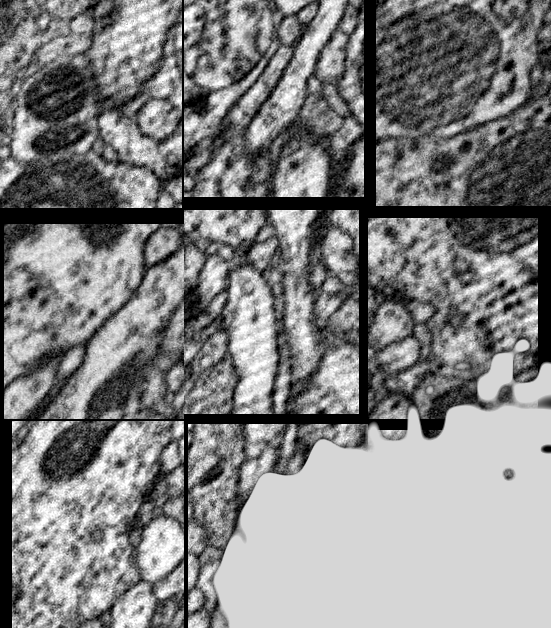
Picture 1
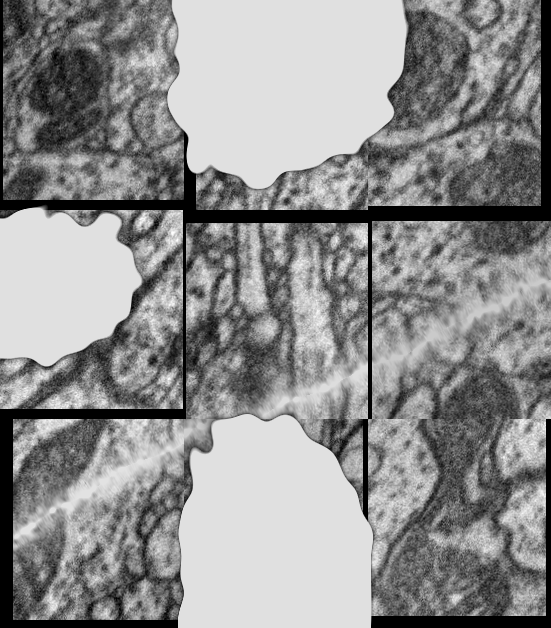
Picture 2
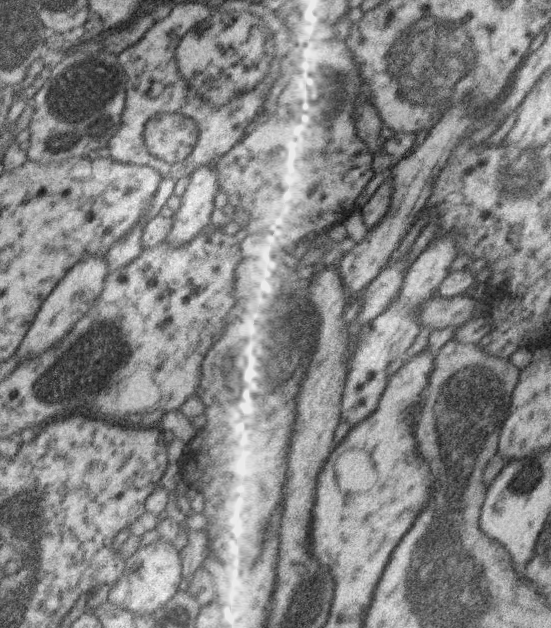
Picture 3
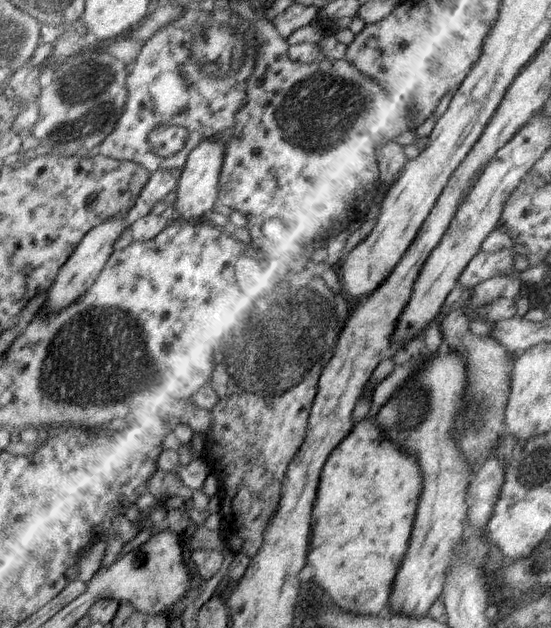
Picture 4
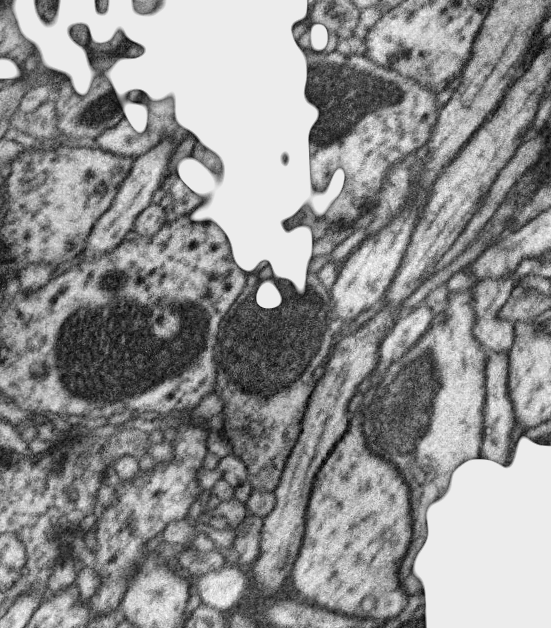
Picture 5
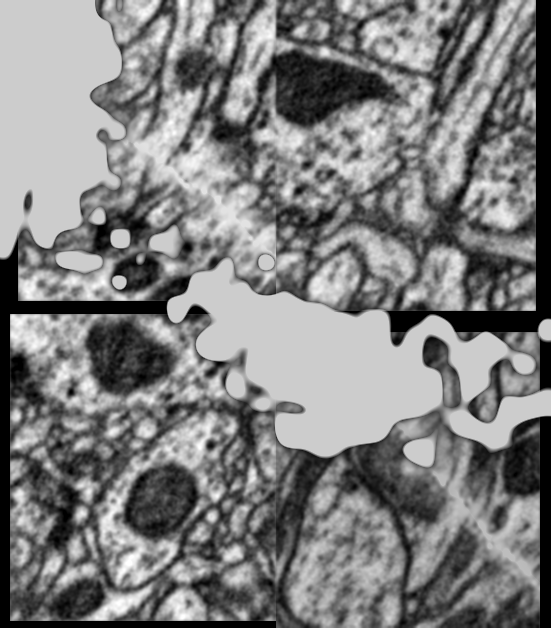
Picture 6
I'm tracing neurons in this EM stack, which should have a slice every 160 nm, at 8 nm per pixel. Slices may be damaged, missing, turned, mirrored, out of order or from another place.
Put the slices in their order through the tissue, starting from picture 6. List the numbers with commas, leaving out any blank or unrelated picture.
6, 5, 4, 3, 2, 1

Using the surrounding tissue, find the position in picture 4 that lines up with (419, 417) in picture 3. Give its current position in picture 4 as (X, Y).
(424, 418)

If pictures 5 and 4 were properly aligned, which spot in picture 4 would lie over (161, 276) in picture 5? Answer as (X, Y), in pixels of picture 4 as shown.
(155, 283)

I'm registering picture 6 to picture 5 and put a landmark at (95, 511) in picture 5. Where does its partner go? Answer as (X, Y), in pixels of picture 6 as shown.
(109, 508)

